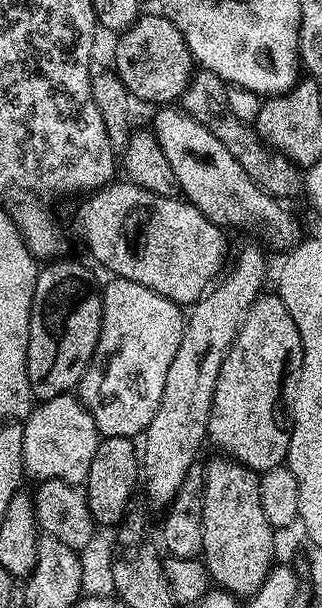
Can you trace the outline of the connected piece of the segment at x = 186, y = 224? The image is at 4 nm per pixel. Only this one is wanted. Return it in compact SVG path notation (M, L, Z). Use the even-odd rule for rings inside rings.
M113 180L100 190L91 191L84 200L76 210L76 226L92 253L91 261L101 262L106 269L113 270L111 273L115 277L134 280L181 307L188 308L204 297L214 279L225 269L229 257L225 231L183 197L158 196L130 181Z

